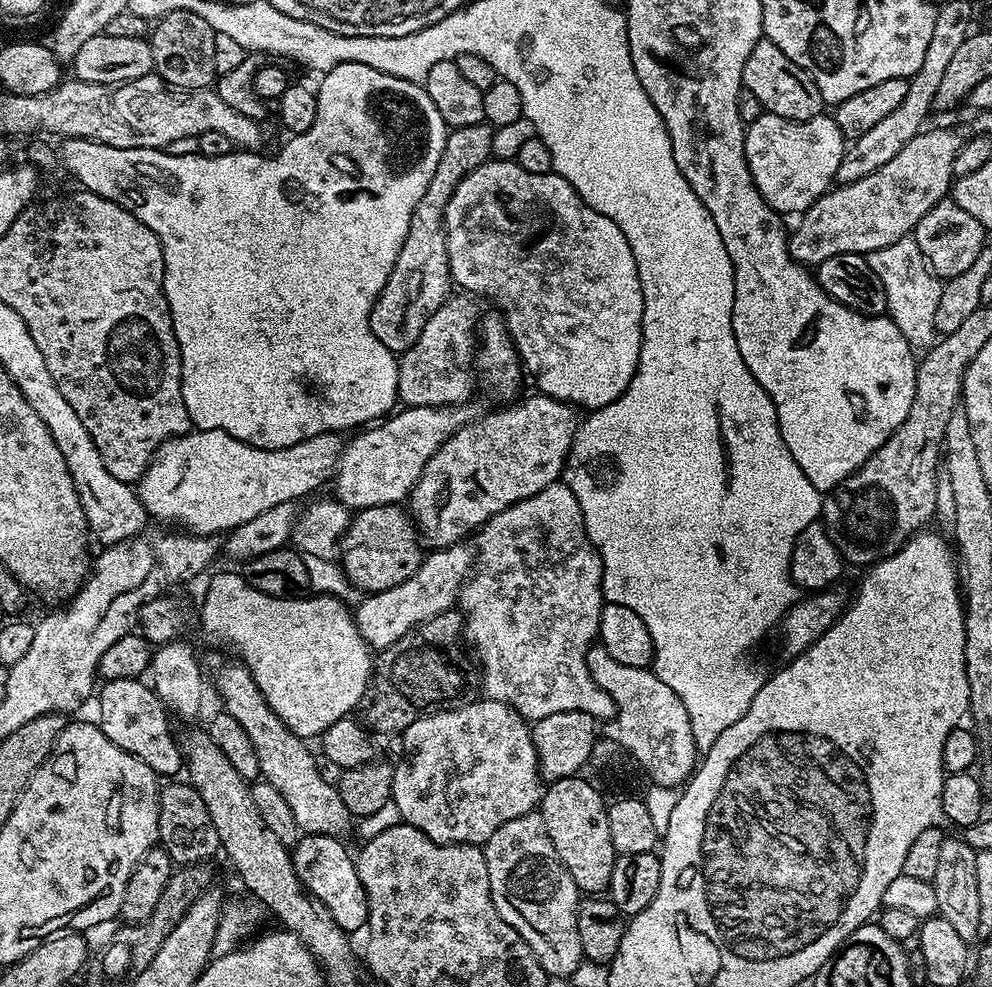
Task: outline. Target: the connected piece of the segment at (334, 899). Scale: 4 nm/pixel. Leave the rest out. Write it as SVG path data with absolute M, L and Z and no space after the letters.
M301 835L292 848L292 861L296 877L305 891L322 902L332 913L332 917L344 932L355 934L367 925L368 899L365 888L358 879L355 859L337 836Z

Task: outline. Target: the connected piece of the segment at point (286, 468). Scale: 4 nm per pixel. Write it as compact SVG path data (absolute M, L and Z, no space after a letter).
M190 430L186 435L184 436L175 436L172 440L168 440L163 444L163 446L160 447L156 451L156 455L152 457L152 462L151 464L148 465L148 468L146 471L144 471L144 476L141 478L141 480L138 481L138 495L140 498L140 501L142 502L142 506L147 510L149 517L153 521L156 520L177 520L178 523L181 524L182 527L181 529L187 530L189 533L198 535L198 536L211 536L215 537L217 535L216 532L221 532L221 534L227 534L232 531L233 528L237 528L238 526L242 526L246 522L250 522L250 518L258 518L258 514L264 513L266 510L270 510L274 506L278 506L279 504L290 504L293 502L300 502L300 499L303 498L303 496L308 496L311 497L313 494L311 492L316 492L319 490L320 487L323 486L324 483L331 481L333 477L336 475L336 465L340 463L340 455L344 453L344 446L345 446L345 441L341 439L337 433L334 432L323 432L322 434L318 434L314 438L306 438L302 442L298 442L294 446L286 446L285 448L255 448L254 446L250 446L246 442L238 442L238 438L230 438L230 434L226 434L222 430L210 430L209 432L205 432L203 430Z

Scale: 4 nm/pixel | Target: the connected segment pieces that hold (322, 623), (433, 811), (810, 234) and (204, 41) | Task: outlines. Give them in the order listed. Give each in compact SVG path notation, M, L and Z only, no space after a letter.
M239 571L220 572L204 592L200 624L216 644L229 644L240 652L239 663L250 670L264 700L294 734L318 738L334 722L345 719L369 695L374 652L362 638L353 609L333 596L309 594L296 600L278 598L254 590Z
M477 698L448 712L420 715L402 733L402 740L404 753L394 764L391 800L398 806L401 821L422 830L434 843L482 846L498 826L537 811L542 781L532 730L529 721L508 704Z
M932 128L921 131L919 135L906 143L894 158L884 166L867 174L864 178L849 184L840 184L818 197L799 217L800 225L788 238L788 254L798 264L815 266L826 262L826 258L834 258L834 254L850 254L859 252L867 254L874 250L882 250L882 246L890 246L890 242L898 242L898 238L915 233L918 222L939 200L949 195L954 183L952 167L958 154L962 137L951 128Z
M174 10L159 17L150 32L152 45L152 66L155 75L161 76L173 88L195 90L212 88L217 79L214 66L215 30L190 10Z

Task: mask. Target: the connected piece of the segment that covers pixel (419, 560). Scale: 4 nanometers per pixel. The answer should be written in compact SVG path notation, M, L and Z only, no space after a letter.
M383 504L359 509L349 519L348 529L345 530L344 539L340 542L338 563L346 574L346 578L350 578L350 582L354 582L354 586L358 586L361 593L371 594L390 590L390 586L398 586L406 582L406 578L414 575L418 566L423 564L425 555L422 537L411 515L400 504Z

